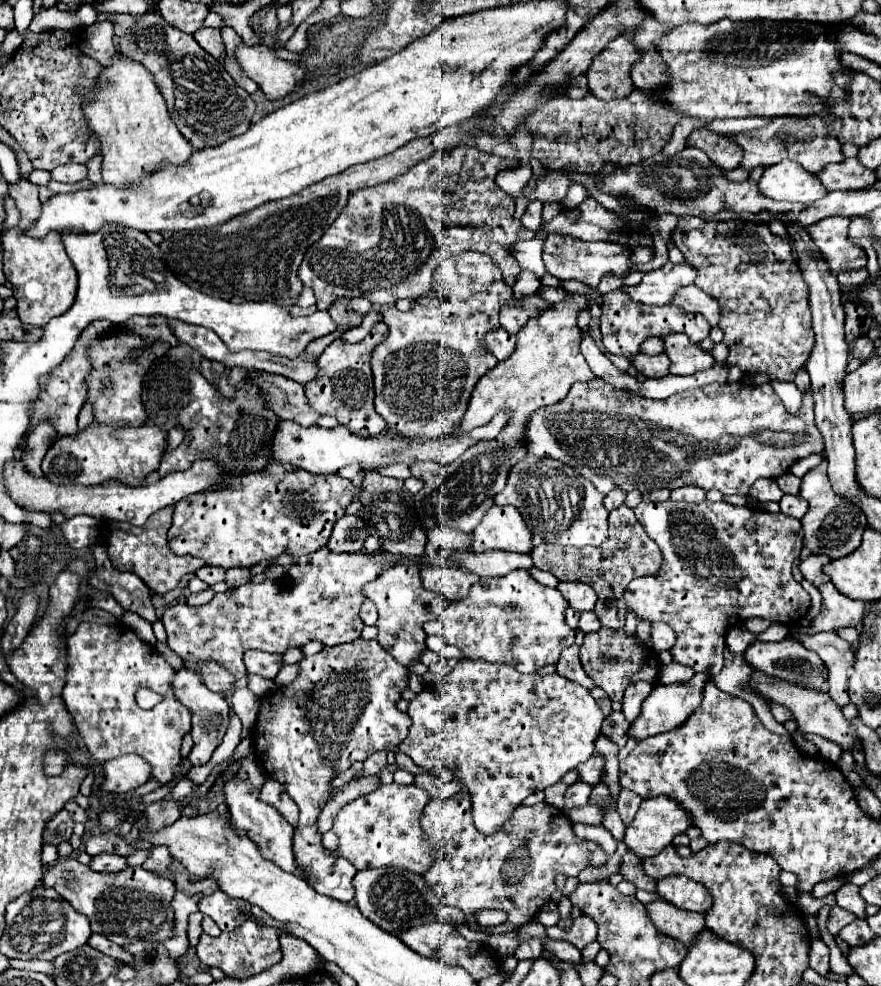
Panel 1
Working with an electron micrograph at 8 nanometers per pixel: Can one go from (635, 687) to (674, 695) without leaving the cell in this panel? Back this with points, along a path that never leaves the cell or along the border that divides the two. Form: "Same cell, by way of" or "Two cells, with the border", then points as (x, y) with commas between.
Two cells, with the border (631, 723), (641, 714), (642, 702), (644, 702), (644, 700), (651, 694), (651, 691), (655, 688), (655, 684)

